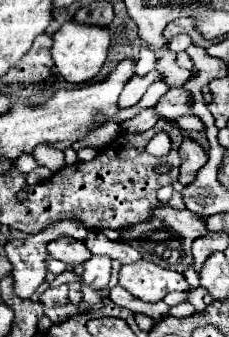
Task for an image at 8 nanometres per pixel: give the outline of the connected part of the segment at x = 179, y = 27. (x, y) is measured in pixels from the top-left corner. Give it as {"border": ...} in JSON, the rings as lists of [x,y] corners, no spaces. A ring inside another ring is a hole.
{"border":[[[180,18],[180,20],[174,20],[172,24],[168,24],[166,30],[164,30],[164,36],[166,36],[166,38],[172,38],[174,34],[188,34],[188,36],[192,36],[192,40],[194,40],[194,38],[196,38],[196,32],[194,32],[192,20]]]}

